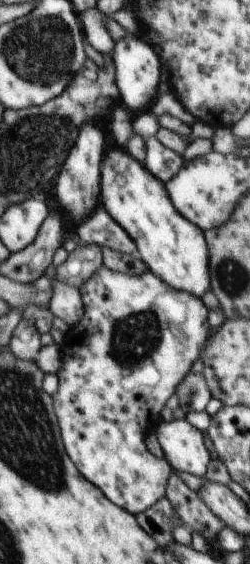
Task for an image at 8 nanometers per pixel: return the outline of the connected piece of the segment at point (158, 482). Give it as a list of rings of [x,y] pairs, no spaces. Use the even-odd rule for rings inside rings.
[[[101,266],[96,273],[91,275],[79,288],[82,301],[84,304],[84,313],[79,324],[69,327],[69,331],[64,339],[59,343],[61,350],[62,363],[57,372],[58,388],[57,392],[52,394],[54,402],[55,414],[62,432],[62,439],[67,454],[77,467],[77,470],[96,487],[99,487],[103,494],[117,506],[123,507],[131,514],[147,510],[152,504],[155,504],[160,498],[166,496],[166,486],[168,478],[172,473],[172,466],[165,458],[155,457],[145,446],[145,428],[141,422],[149,422],[149,418],[161,418],[157,412],[157,406],[165,405],[167,400],[176,392],[176,388],[180,382],[188,375],[195,362],[200,358],[200,352],[204,349],[209,338],[209,323],[207,318],[207,308],[197,300],[193,294],[187,291],[177,290],[170,284],[167,284],[159,275],[147,269],[140,275],[130,275],[109,270],[105,266]]]

